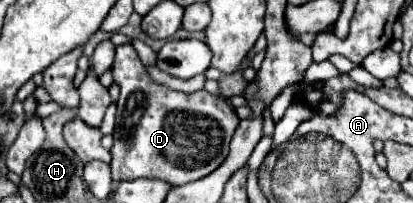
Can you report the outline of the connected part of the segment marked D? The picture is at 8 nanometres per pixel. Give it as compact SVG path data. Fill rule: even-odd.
M132 45L116 47L112 77L120 87L110 163L116 183L154 177L172 185L184 185L210 175L224 163L230 151L230 139L240 123L224 99L204 89L180 93L154 83Z

